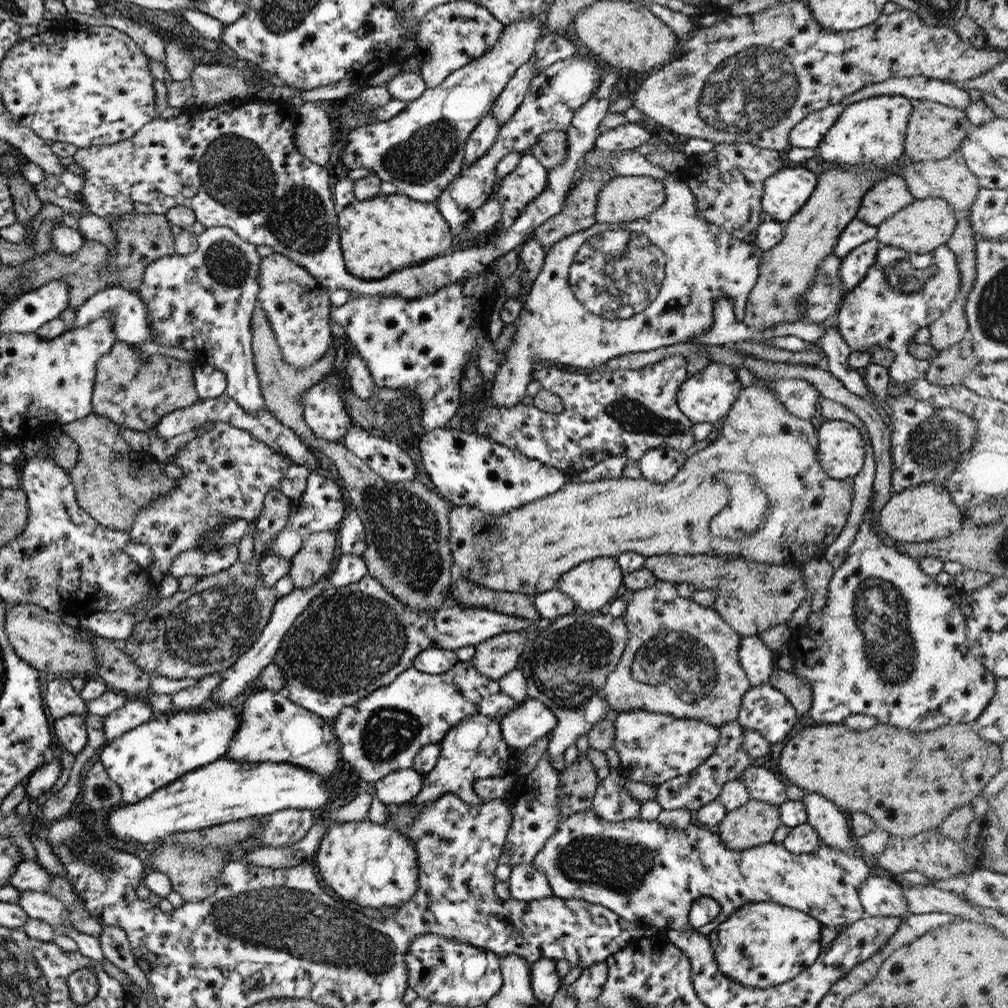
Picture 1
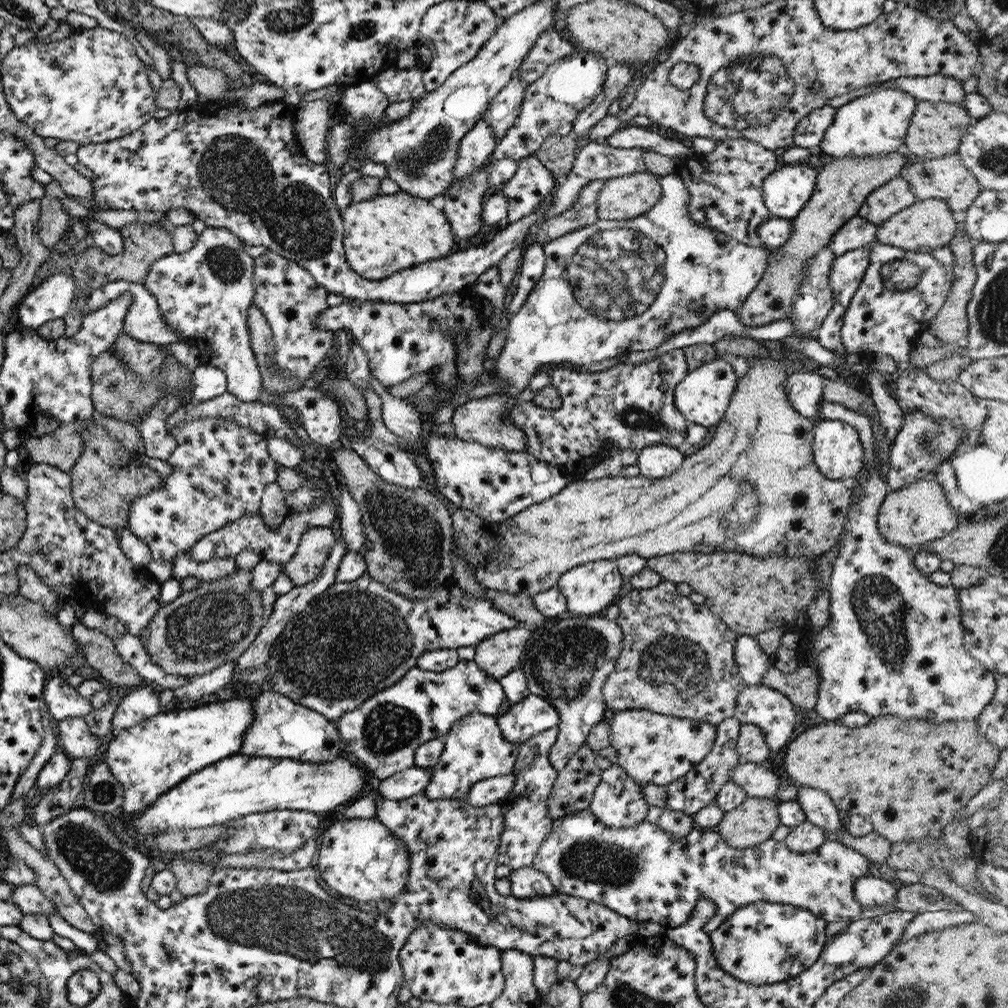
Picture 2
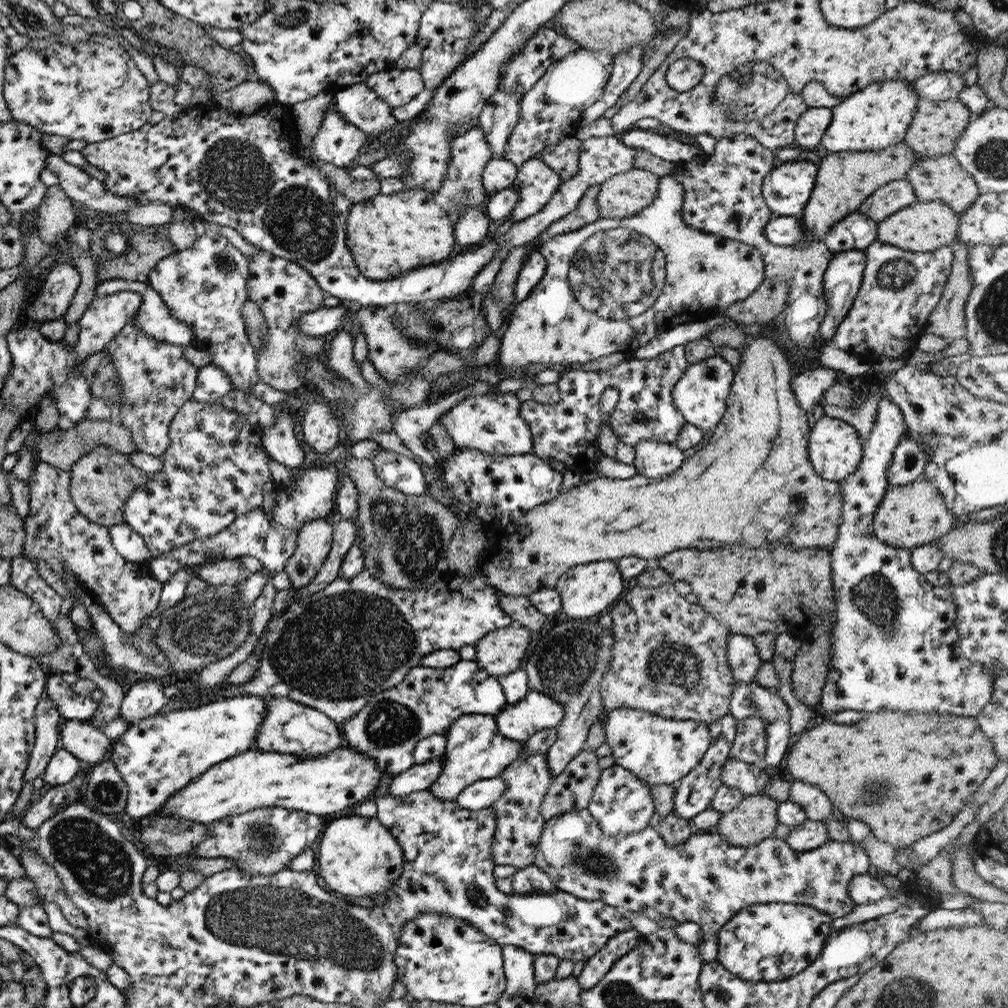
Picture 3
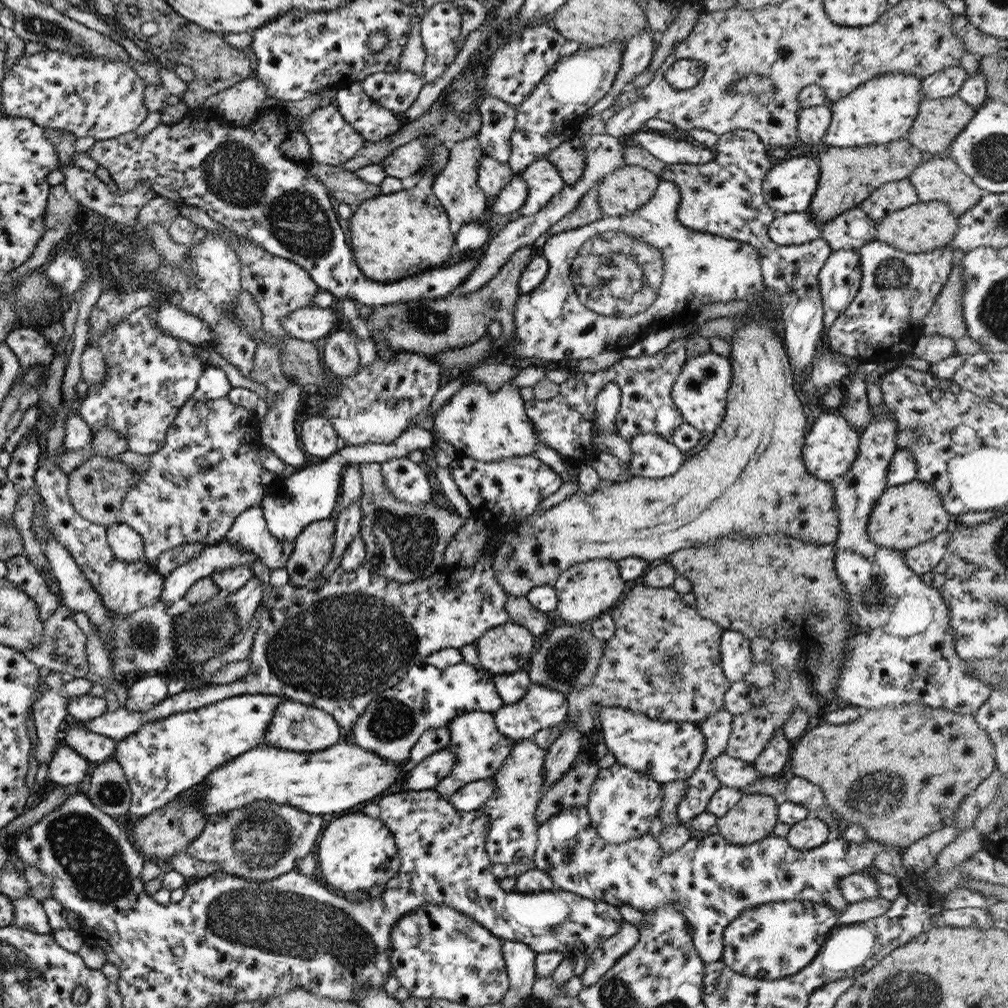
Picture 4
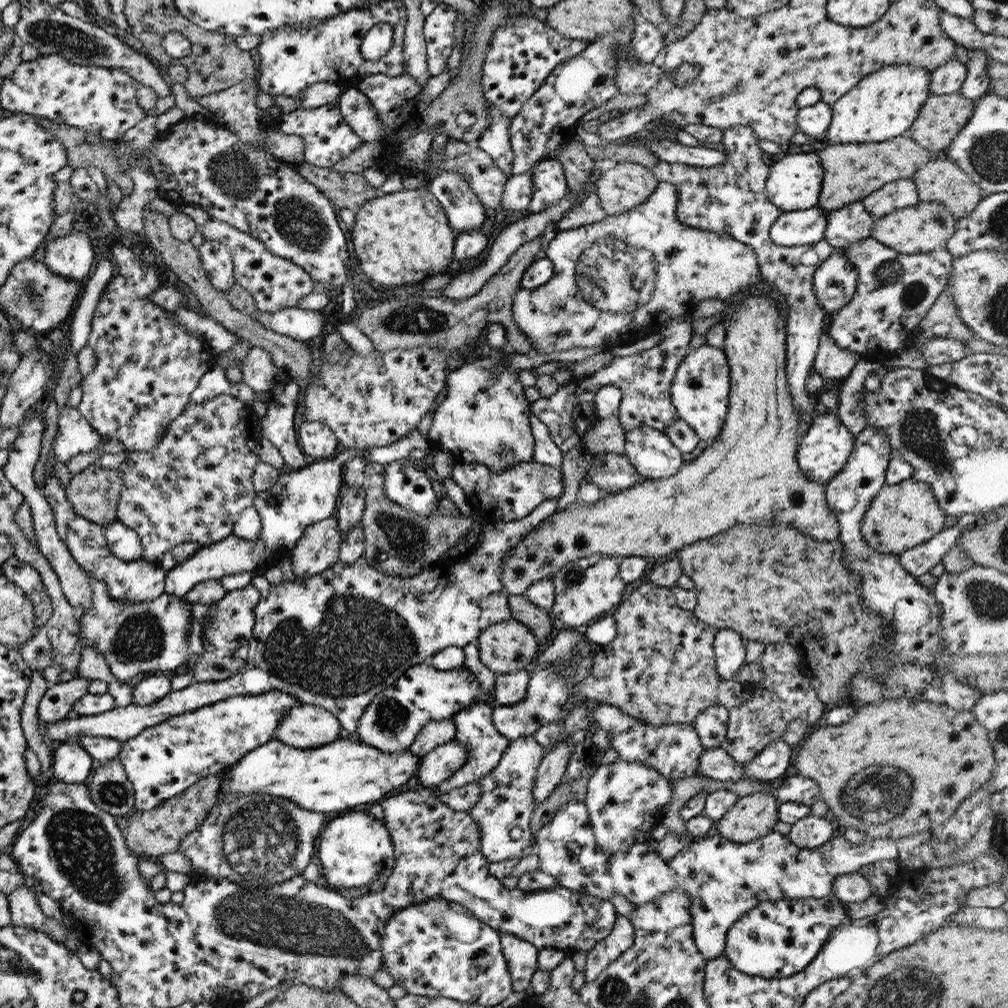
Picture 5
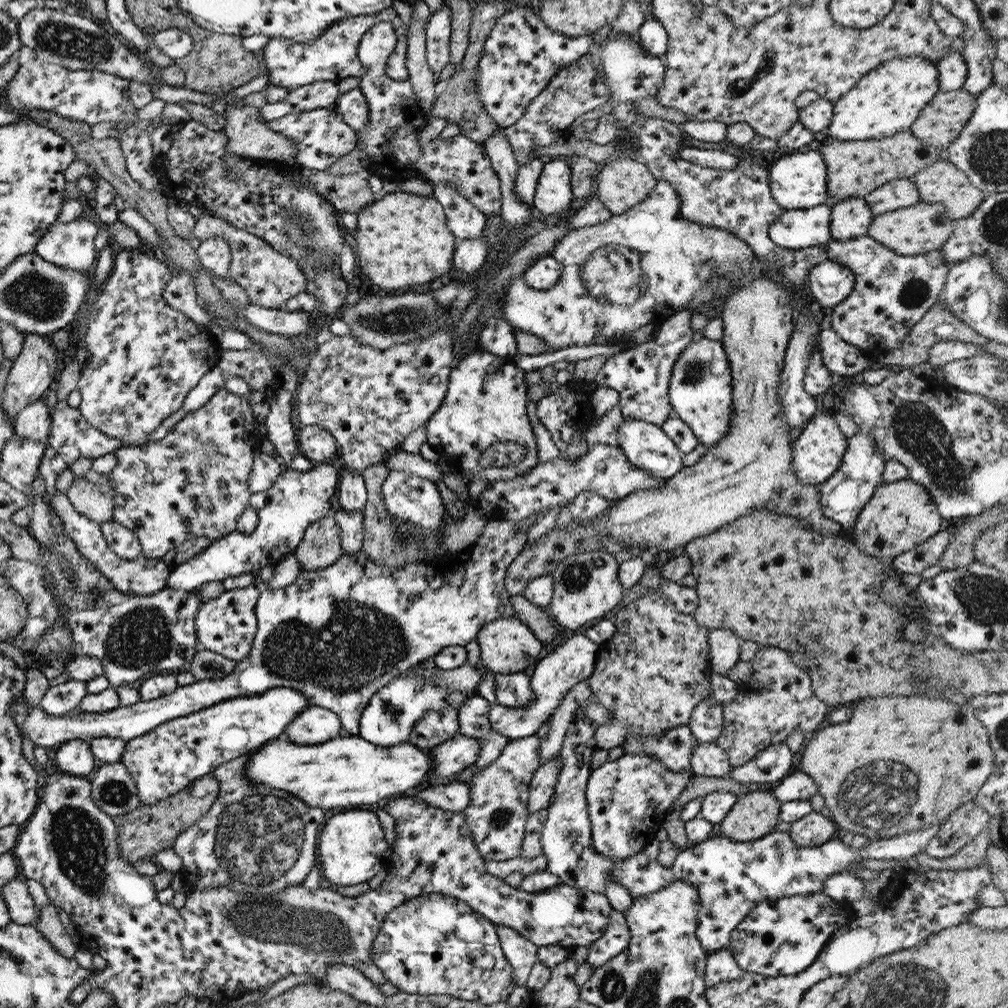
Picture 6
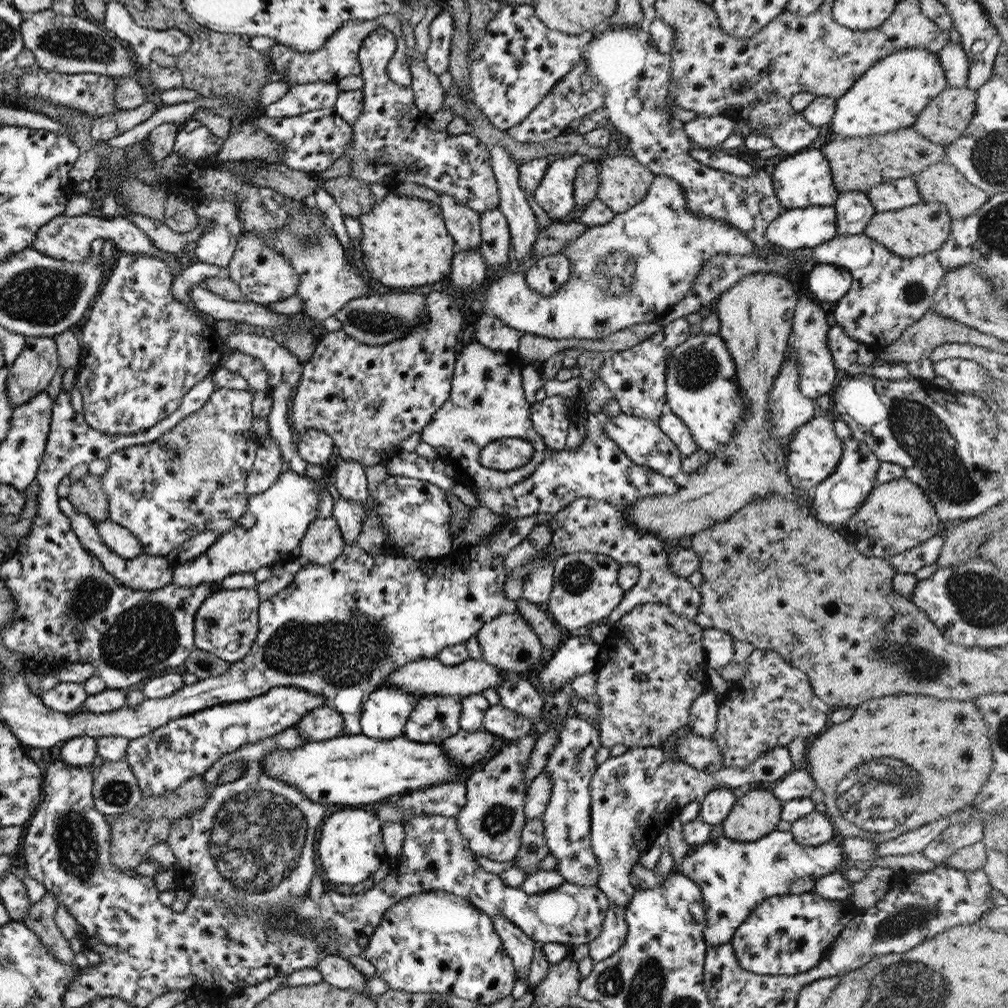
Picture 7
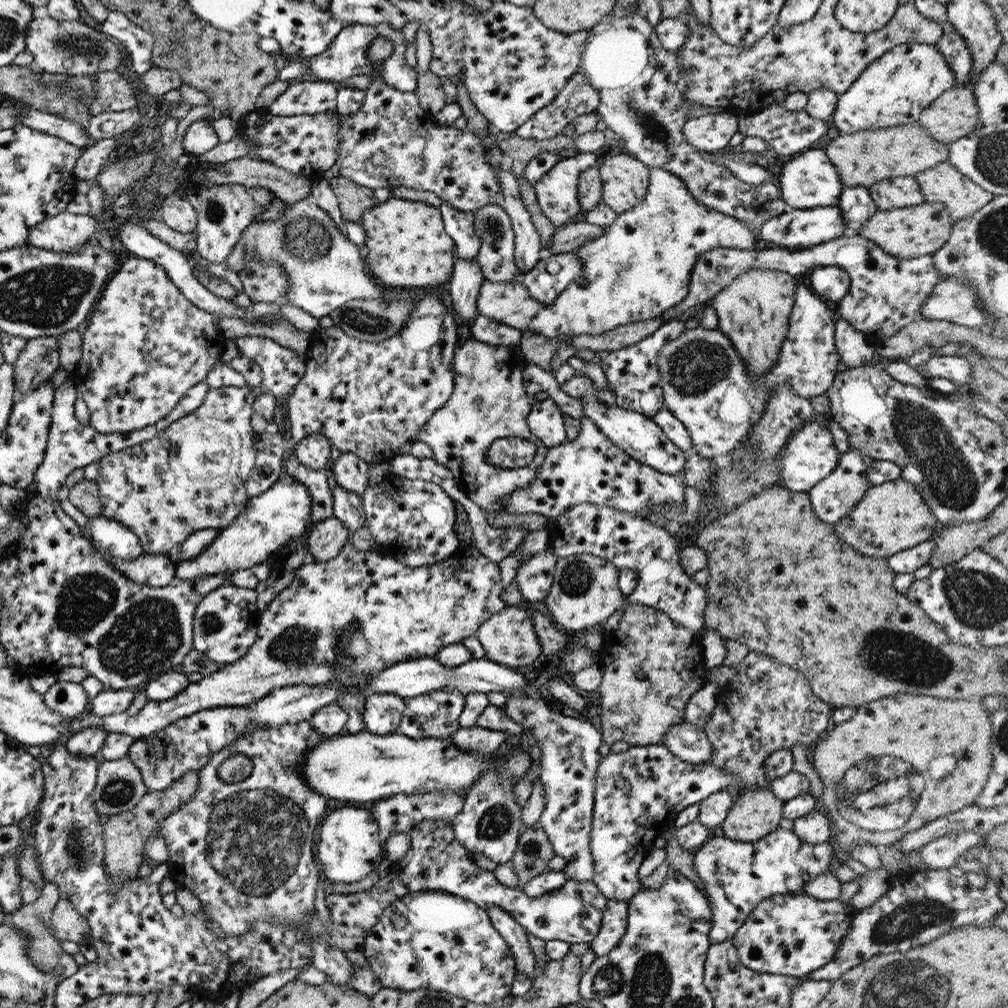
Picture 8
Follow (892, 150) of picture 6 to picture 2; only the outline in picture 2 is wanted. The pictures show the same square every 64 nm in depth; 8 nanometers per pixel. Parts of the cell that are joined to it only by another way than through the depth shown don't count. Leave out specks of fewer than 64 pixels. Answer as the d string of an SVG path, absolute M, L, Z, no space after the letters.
M889 152L878 156L831 157L829 163L816 171L816 181L811 196L791 221L789 240L766 256L767 265L761 280L745 300L734 310L741 324L747 327L765 325L785 319L791 310L791 301L795 297L803 267L811 255L827 247L833 233L858 213L861 203L871 190L879 188L891 178L899 177L905 166L905 156L899 152Z

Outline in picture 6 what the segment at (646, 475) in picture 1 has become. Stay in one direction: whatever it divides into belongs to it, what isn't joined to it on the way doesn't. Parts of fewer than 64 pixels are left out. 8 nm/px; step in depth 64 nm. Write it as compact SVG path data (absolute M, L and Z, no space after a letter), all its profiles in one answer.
M623 419L615 430L615 434L618 438L618 447L623 451L627 460L633 463L633 466L662 479L668 479L681 470L682 454L661 430L661 427L642 420Z

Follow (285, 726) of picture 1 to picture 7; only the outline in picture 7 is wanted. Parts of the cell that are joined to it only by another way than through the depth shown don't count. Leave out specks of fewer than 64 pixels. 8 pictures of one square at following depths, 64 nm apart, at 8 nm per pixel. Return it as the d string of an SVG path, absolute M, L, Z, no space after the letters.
M323 705L303 714L295 722L295 727L307 735L309 741L322 741L343 733L343 719L337 710Z

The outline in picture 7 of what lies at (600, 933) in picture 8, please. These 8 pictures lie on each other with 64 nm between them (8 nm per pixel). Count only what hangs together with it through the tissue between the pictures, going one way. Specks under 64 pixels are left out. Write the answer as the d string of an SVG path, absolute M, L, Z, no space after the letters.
M610 903L605 911L605 917L603 917L601 931L597 937L588 942L588 955L593 964L617 951L623 945L626 934L624 908Z

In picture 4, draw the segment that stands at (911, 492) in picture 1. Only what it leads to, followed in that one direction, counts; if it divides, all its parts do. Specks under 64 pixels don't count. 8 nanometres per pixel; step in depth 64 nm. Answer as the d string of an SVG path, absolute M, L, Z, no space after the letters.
M913 481L897 486L885 487L870 511L866 533L875 547L907 551L922 542L945 532L949 514L942 508L941 500L928 483Z

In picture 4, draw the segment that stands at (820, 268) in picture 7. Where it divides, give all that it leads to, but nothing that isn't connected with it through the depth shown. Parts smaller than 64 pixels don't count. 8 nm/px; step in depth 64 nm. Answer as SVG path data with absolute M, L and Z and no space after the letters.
M852 250L831 251L817 274L818 292L823 306L823 331L849 305L858 292L861 280L859 256Z

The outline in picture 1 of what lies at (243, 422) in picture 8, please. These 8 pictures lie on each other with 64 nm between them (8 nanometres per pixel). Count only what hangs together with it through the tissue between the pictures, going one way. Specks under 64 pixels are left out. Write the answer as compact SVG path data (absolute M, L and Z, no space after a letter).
M212 421L204 425L205 431L178 448L173 457L173 464L183 472L183 477L174 478L168 496L143 505L127 531L129 539L147 546L152 555L152 564L145 569L149 572L149 592L141 602L147 610L160 602L161 579L181 552L195 548L201 534L224 526L225 518L257 519L265 494L277 490L281 475L294 464L289 457L281 456L247 431L229 423Z

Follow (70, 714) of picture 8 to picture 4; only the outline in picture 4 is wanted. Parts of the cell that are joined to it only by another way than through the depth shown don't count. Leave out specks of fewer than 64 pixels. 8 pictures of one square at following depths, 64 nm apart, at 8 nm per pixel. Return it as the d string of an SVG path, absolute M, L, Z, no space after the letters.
M74 678L71 681L64 682L59 689L45 688L40 698L34 701L32 704L32 718L35 727L36 734L36 745L34 746L34 757L37 760L38 767L40 763L48 763L54 749L59 745L60 741L60 728L63 727L64 723L68 721L67 709L65 704L69 698L73 696L81 696L88 694L91 688L92 682L85 678Z

